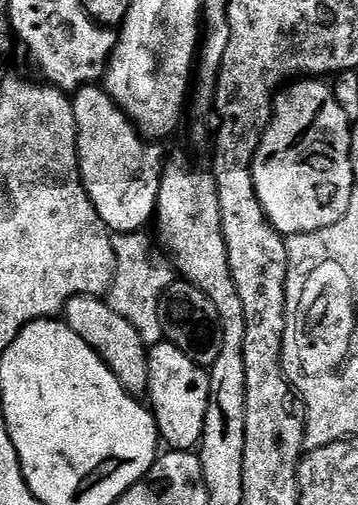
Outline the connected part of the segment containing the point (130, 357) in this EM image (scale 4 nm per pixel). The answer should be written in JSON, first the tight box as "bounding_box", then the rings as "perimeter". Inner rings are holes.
{"bounding_box":[62,294,150,395],"perimeter":[[[79,294],[76,298],[70,299],[64,305],[62,318],[71,330],[78,332],[78,336],[86,340],[86,344],[90,344],[90,348],[94,348],[94,352],[98,352],[100,359],[107,364],[110,372],[114,372],[114,376],[118,376],[122,388],[126,388],[128,394],[147,395],[150,380],[149,347],[144,345],[134,325],[114,312],[103,297],[91,294]]]}

